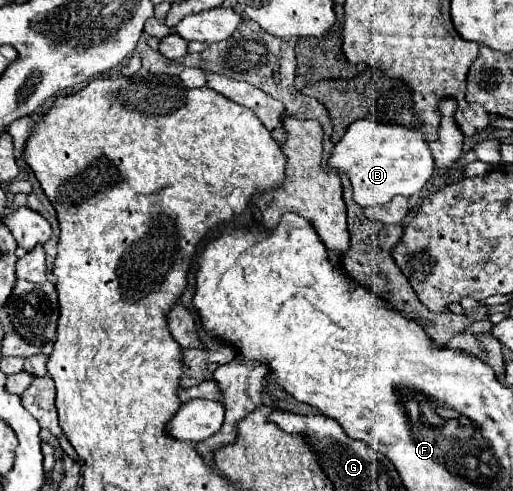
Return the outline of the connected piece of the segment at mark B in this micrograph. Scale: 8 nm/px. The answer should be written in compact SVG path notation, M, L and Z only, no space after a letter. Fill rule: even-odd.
M367 118L349 124L345 136L335 144L329 164L349 176L355 202L363 208L385 204L397 194L411 196L419 192L435 172L435 160L423 130L417 126L383 124Z

